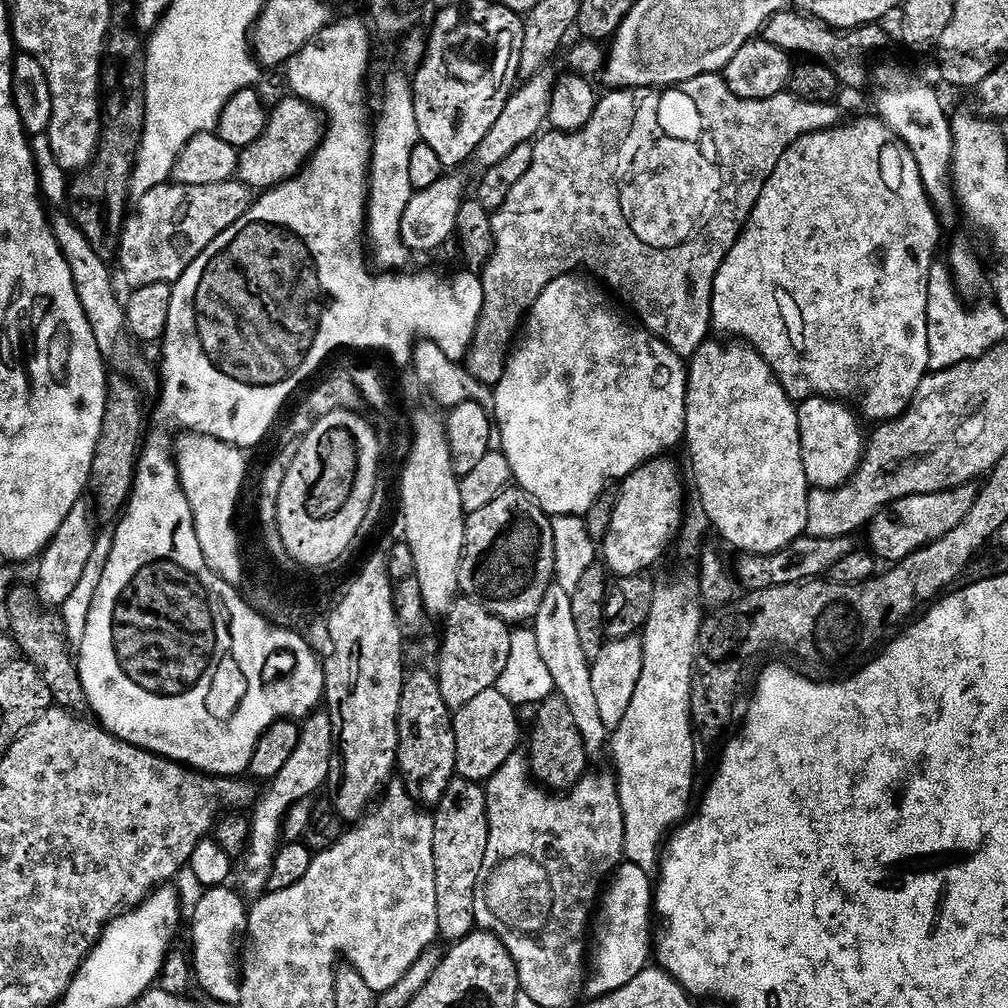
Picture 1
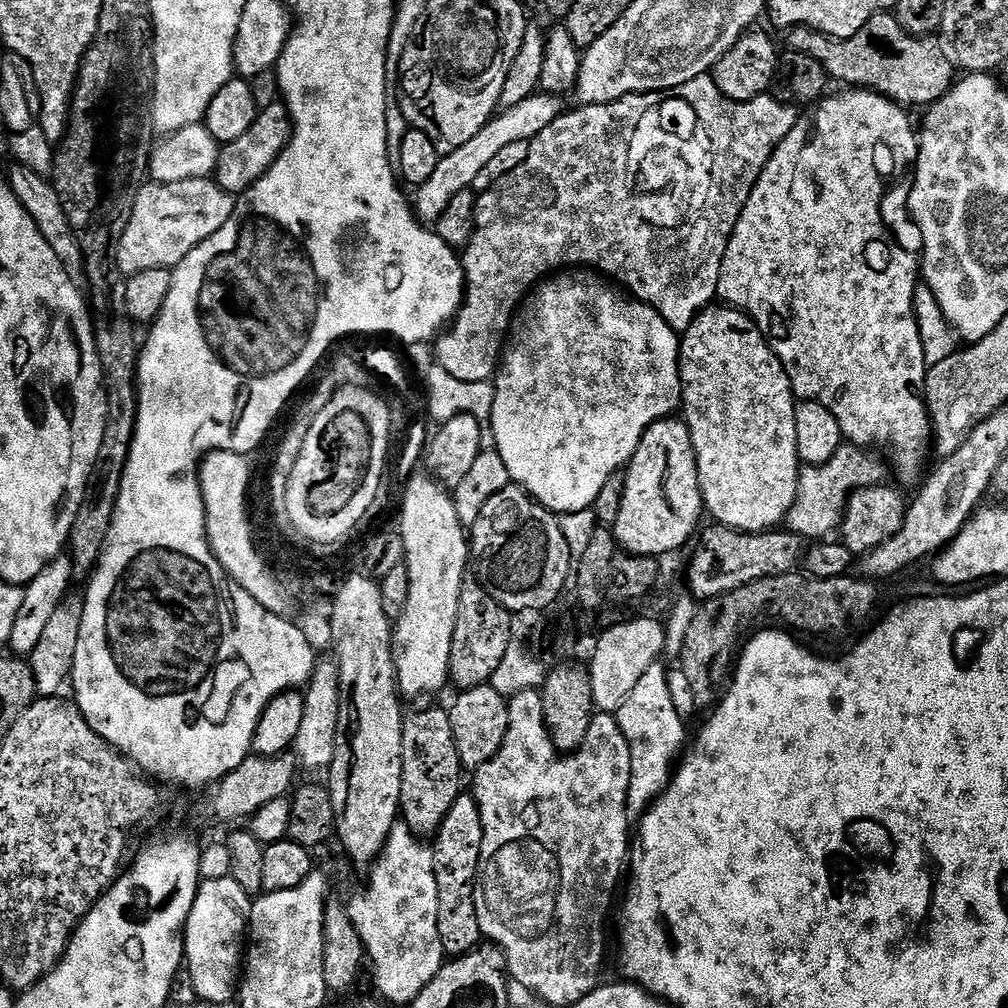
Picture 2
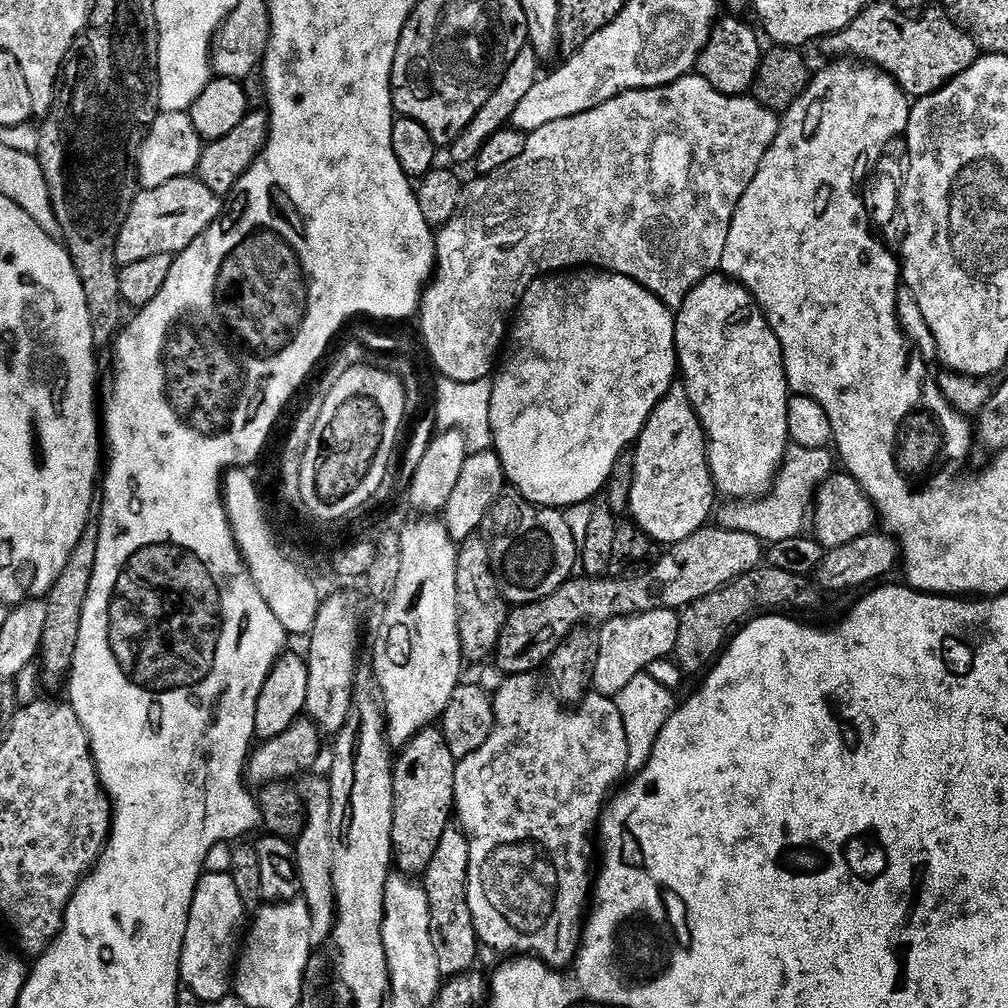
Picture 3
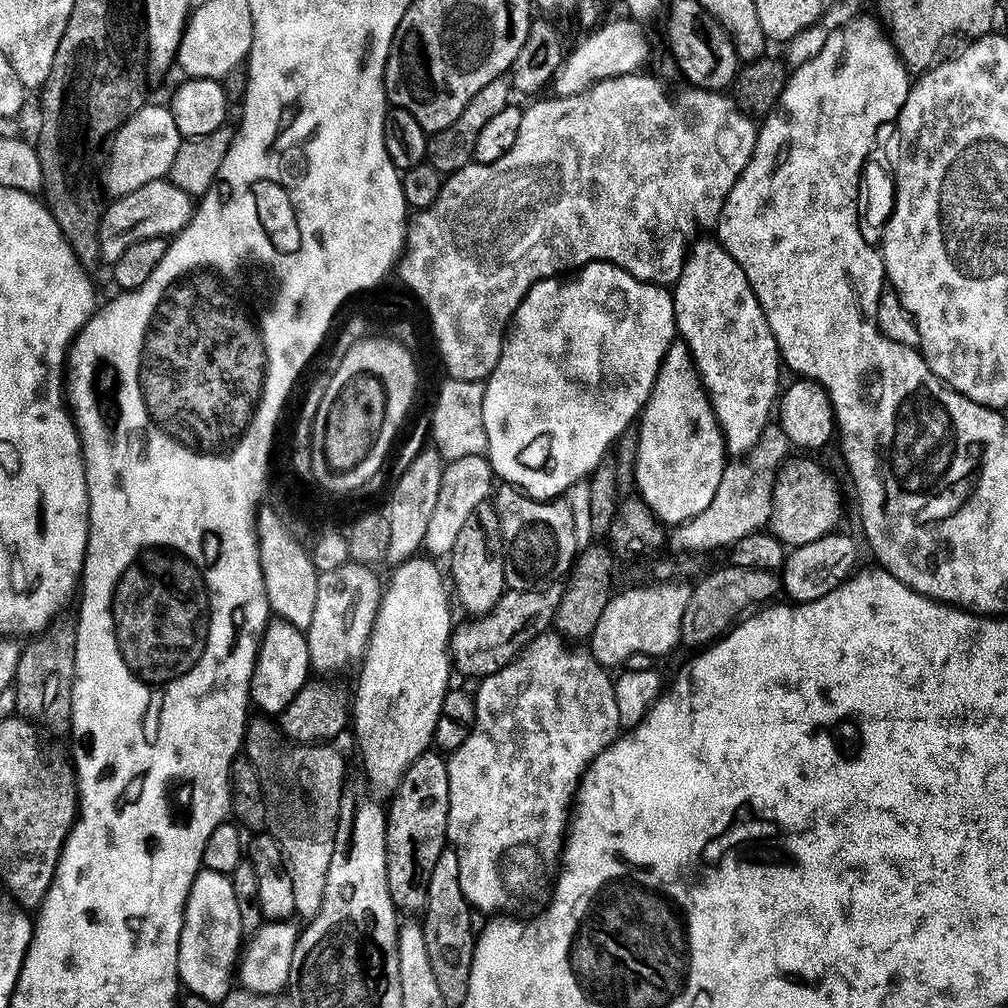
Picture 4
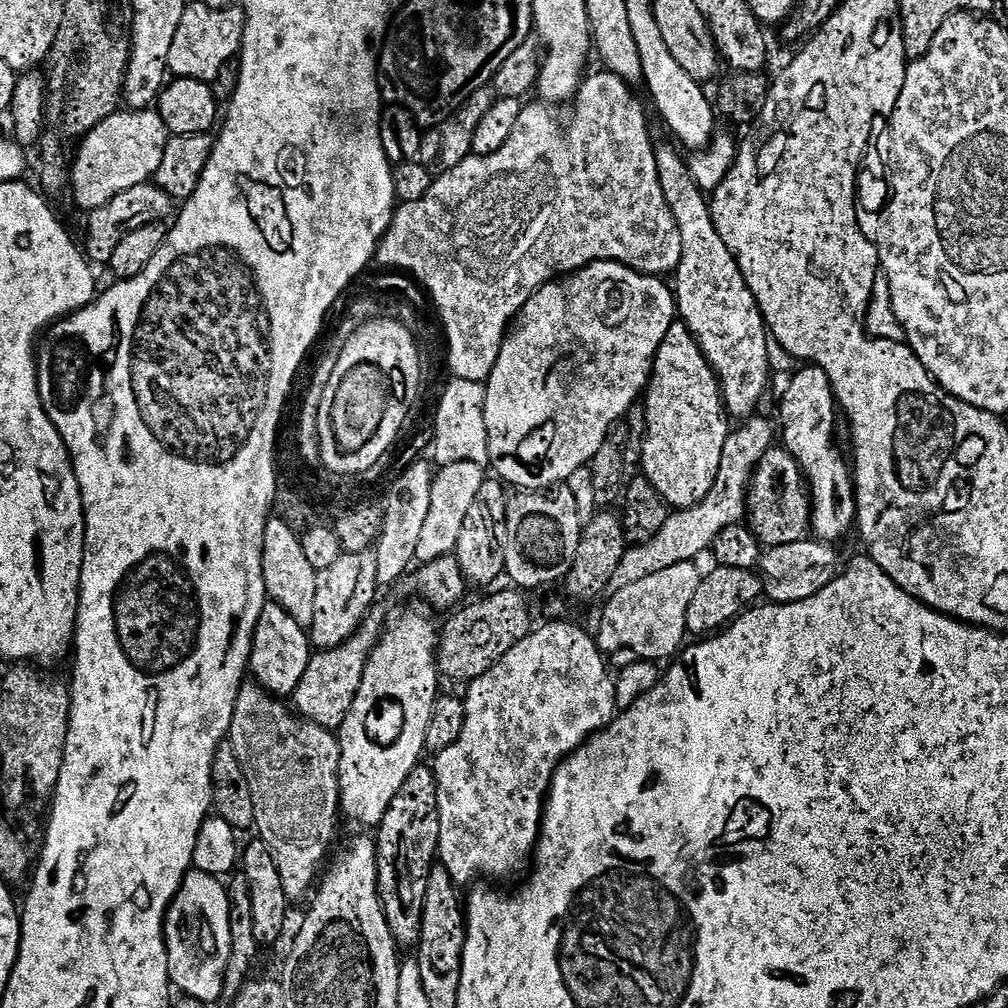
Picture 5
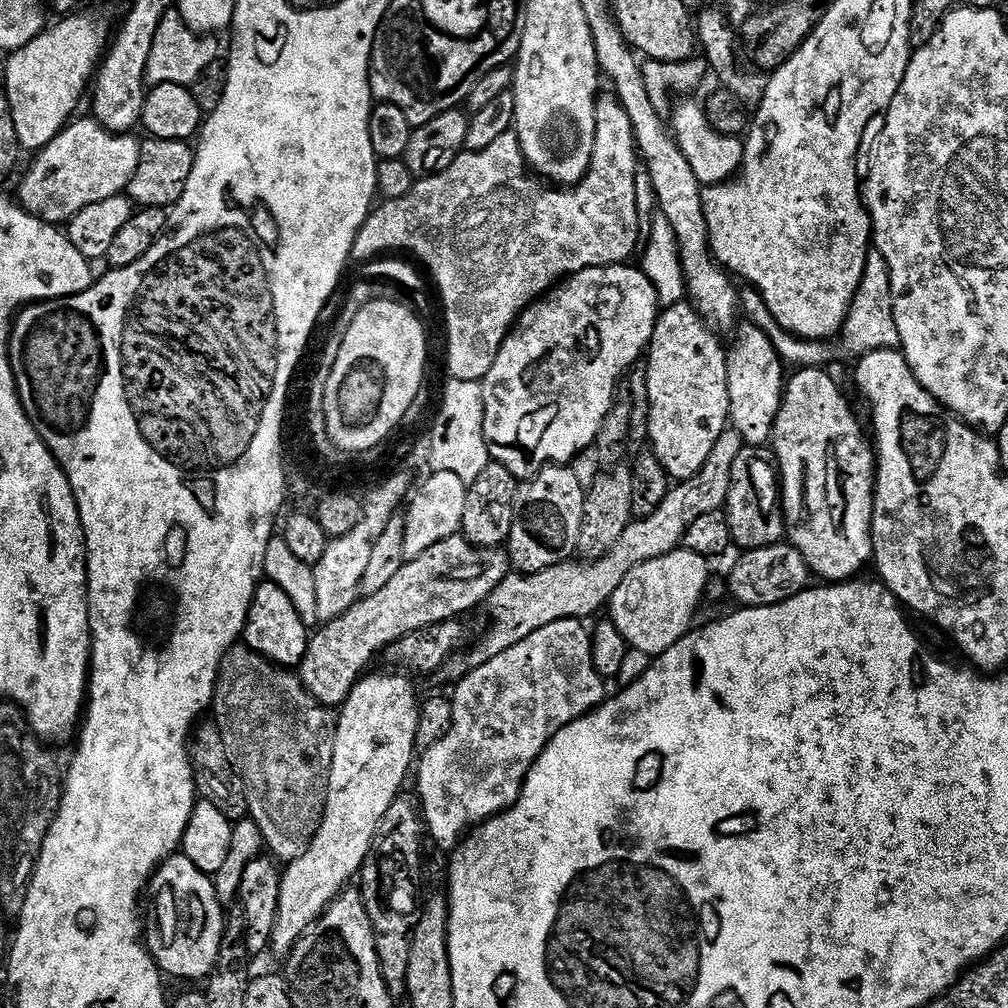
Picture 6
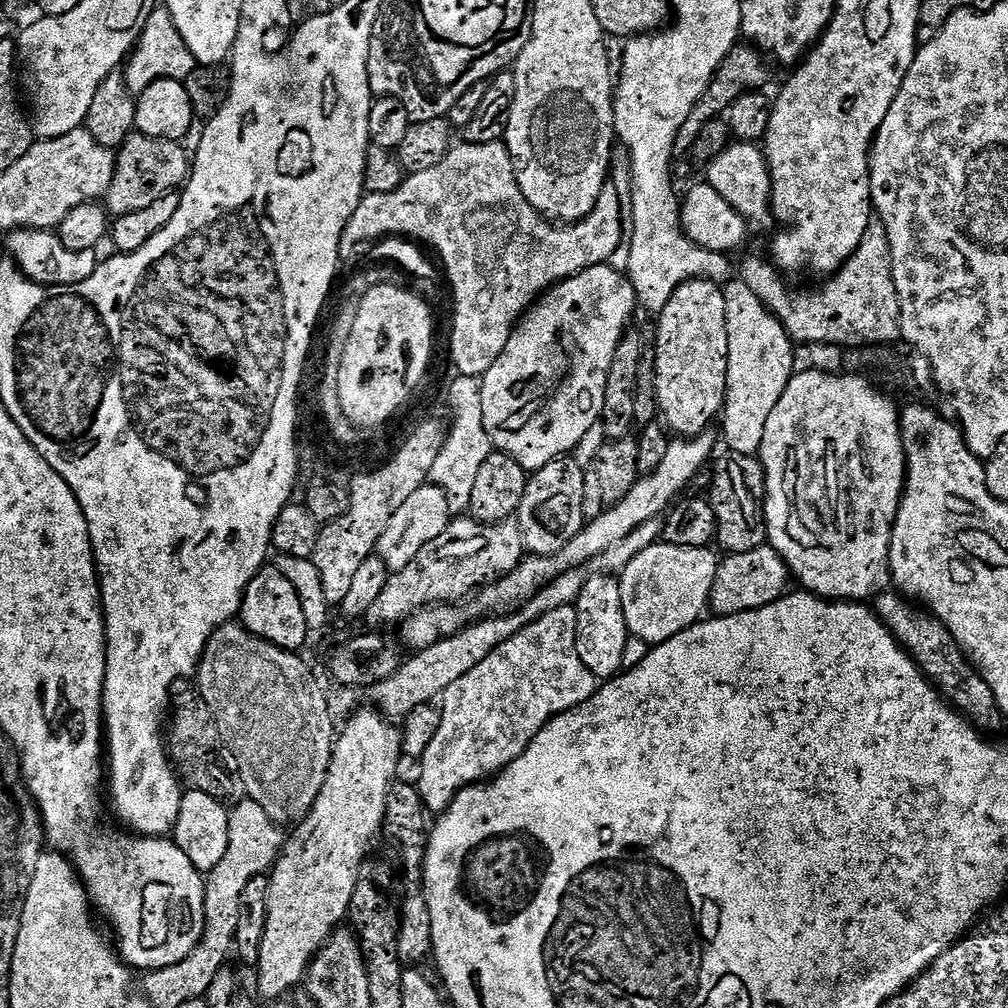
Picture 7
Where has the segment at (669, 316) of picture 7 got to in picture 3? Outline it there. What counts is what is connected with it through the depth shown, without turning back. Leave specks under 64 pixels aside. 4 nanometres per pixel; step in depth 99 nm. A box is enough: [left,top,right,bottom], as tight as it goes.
[628,383,718,546]

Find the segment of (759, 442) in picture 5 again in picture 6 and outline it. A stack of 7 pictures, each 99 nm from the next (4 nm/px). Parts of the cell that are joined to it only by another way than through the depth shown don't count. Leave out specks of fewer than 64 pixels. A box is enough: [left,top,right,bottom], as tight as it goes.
[440,426,745,682]

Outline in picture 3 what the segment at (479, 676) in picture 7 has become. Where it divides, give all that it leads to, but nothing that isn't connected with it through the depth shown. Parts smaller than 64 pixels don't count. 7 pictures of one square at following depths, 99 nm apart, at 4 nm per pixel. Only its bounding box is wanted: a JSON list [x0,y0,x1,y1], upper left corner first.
[454,672,629,970]

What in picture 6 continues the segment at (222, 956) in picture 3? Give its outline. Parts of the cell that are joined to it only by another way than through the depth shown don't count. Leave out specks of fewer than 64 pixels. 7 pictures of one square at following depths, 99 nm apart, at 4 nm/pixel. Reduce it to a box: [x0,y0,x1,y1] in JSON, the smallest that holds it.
[146,854,226,981]

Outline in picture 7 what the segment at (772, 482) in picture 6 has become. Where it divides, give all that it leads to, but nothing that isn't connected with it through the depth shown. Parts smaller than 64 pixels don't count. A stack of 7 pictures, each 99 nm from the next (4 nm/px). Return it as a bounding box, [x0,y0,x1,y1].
[706,451,768,554]

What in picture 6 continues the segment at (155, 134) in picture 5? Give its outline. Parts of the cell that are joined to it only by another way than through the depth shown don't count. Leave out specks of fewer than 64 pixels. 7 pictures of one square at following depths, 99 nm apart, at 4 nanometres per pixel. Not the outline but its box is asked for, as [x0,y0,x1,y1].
[19,118,142,225]

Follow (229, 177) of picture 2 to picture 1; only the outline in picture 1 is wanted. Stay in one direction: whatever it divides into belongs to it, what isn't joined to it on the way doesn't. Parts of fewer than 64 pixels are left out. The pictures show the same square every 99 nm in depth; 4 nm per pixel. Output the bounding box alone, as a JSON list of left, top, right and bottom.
[236,94,326,190]

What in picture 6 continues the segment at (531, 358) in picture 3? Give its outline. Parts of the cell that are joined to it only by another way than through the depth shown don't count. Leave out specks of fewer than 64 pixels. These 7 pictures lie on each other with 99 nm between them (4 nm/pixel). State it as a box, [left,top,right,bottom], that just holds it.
[484,266,662,481]

